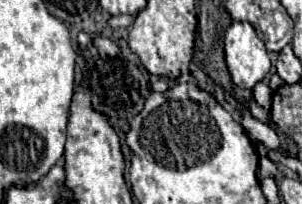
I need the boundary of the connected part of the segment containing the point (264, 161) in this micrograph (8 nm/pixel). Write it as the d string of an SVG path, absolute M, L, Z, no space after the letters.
M267 157L260 159L259 161L259 169L257 171L257 176L259 179L263 179L265 177L275 177L279 173L279 169L277 169L277 165L268 159Z

